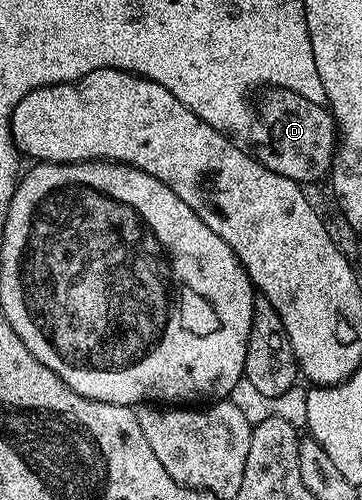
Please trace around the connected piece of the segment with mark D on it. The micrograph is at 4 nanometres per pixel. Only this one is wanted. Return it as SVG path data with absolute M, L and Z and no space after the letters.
M283 87L264 90L262 95L259 111L257 107L257 119L267 130L267 143L261 144L257 150L259 162L273 169L273 173L281 173L281 177L289 177L300 185L315 183L323 178L326 180L337 150L335 119L330 110L322 103L305 101L305 97Z

